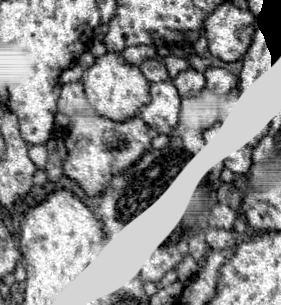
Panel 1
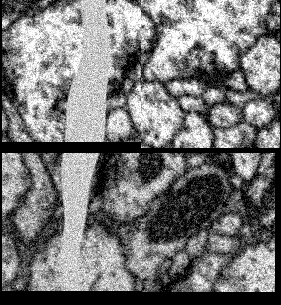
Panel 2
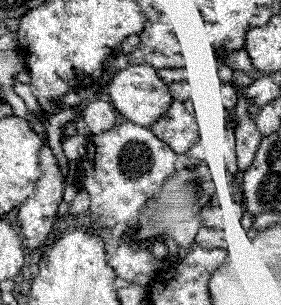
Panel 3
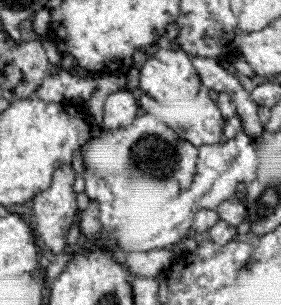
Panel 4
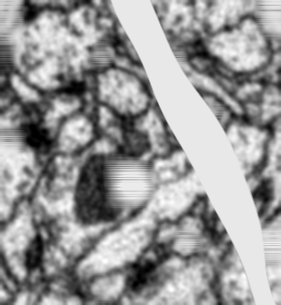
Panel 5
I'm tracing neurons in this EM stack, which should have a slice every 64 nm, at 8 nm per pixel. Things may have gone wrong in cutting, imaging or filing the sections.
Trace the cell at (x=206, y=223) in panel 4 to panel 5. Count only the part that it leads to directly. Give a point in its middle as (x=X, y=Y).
(x=169, y=231)

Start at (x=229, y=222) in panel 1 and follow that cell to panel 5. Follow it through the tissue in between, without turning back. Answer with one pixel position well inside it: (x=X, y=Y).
(x=191, y=225)

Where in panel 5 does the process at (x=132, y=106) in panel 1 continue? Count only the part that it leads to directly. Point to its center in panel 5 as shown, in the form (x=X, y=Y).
(x=123, y=92)

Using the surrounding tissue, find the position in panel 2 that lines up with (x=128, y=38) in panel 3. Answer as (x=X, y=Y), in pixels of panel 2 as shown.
(x=145, y=50)

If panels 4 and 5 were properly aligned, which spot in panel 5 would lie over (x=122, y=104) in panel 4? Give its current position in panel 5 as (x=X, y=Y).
(x=80, y=125)

